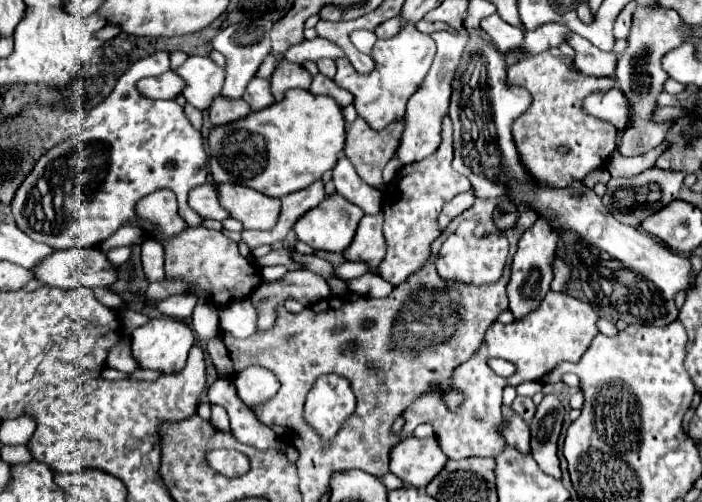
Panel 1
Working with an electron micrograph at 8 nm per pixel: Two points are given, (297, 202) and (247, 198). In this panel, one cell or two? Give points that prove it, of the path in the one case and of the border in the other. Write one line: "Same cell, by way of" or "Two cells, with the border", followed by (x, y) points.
Two cells, with the border (244, 229), (267, 231), (271, 228), (274, 228), (281, 211), (280, 199)

